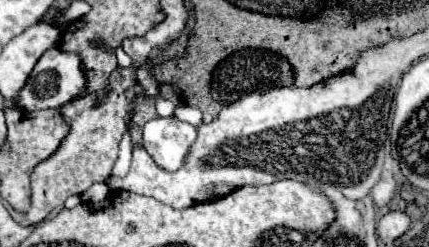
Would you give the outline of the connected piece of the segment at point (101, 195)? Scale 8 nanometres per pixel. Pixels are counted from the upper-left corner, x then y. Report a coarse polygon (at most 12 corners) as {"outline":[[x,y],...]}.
{"outline":[[93,184],[81,194],[83,202],[101,202],[109,196],[107,184]]}

